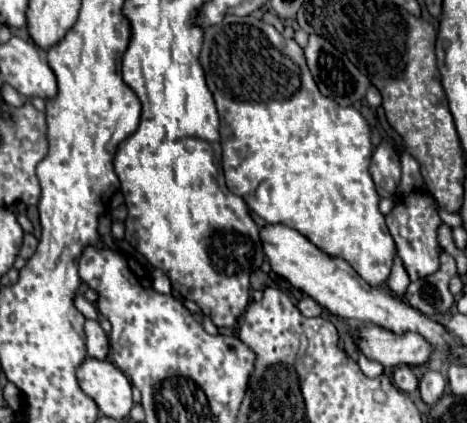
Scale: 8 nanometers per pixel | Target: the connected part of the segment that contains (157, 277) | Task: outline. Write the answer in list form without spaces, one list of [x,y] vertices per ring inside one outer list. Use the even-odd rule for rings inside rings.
[[[154,269],[151,273],[152,287],[161,294],[170,294],[172,290],[171,282],[163,271]]]

